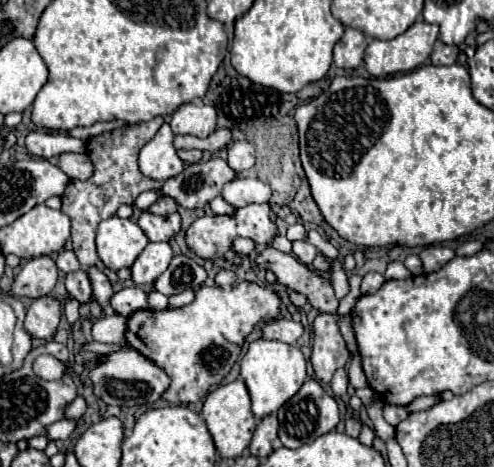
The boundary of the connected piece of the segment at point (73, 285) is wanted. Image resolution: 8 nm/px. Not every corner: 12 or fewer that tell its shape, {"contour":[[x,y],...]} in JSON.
{"contour":[[85,269],[69,273],[69,297],[91,303],[91,283]]}

